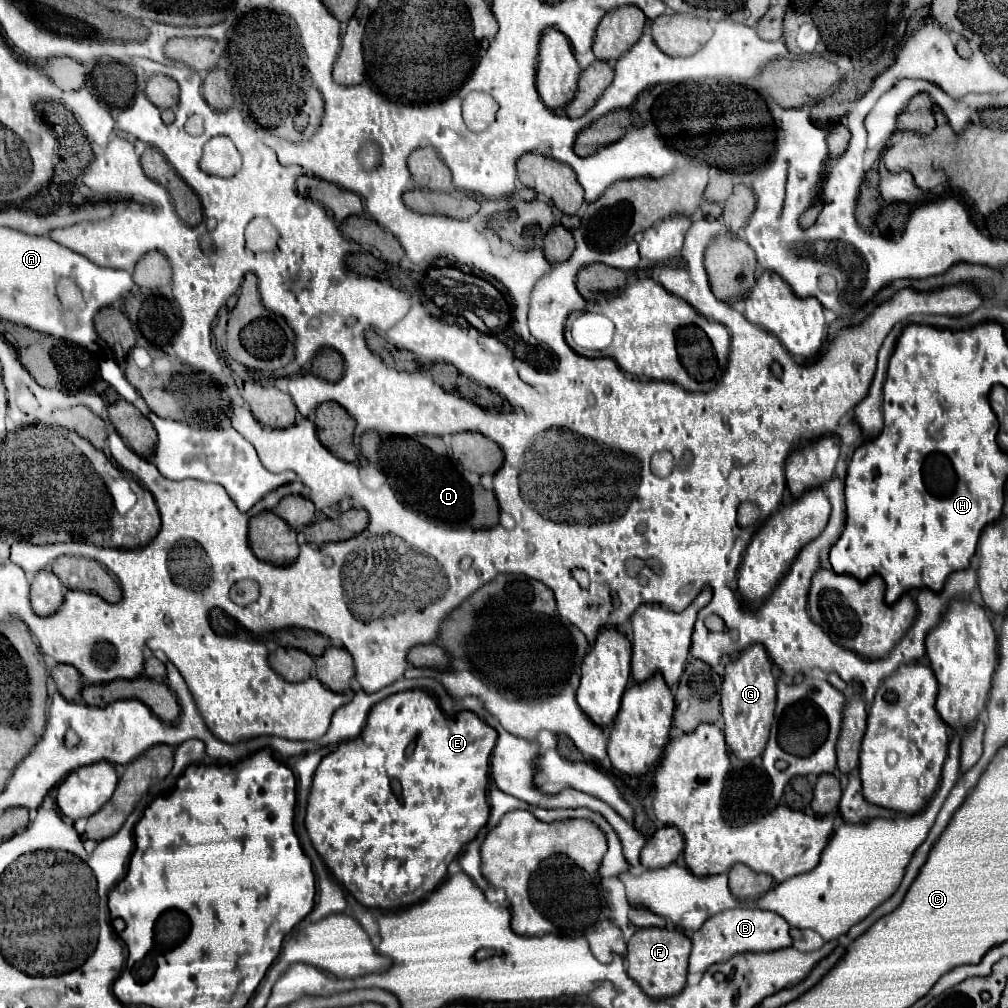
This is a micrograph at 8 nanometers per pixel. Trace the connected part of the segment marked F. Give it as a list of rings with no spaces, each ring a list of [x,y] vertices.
[[[641,928],[637,930],[627,948],[627,974],[643,986],[643,992],[653,998],[667,998],[685,988],[687,960],[691,952],[691,940],[685,932],[673,928]]]

